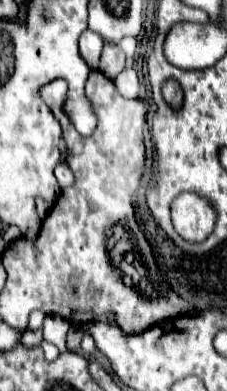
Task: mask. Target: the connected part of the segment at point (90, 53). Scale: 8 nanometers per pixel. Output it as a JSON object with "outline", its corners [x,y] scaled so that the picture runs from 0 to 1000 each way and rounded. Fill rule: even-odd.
{"outline":[[[379,74],[352,90],[352,136],[379,151],[379,161],[396,161],[396,171],[432,171],[432,146],[441,146],[449,115],[458,115],[458,100],[432,95],[432,84],[414,84],[396,74]]]}

